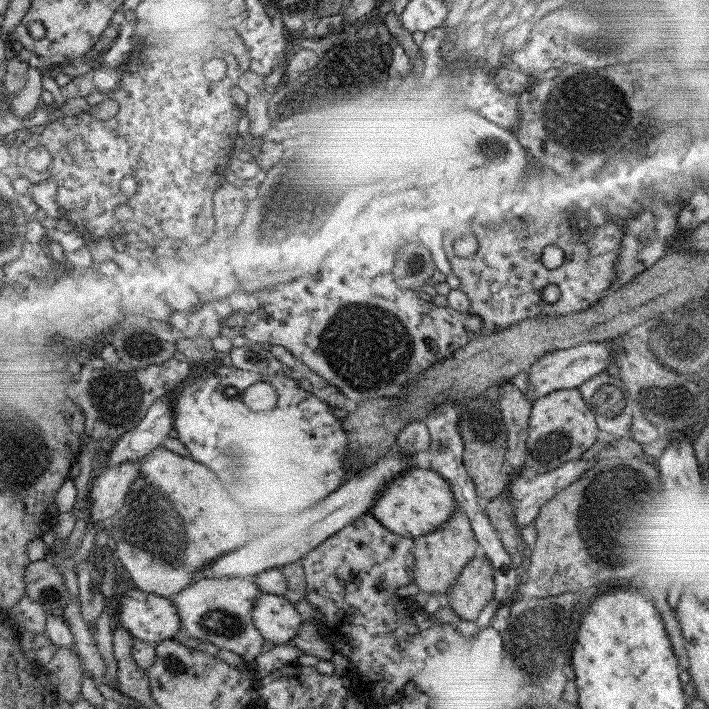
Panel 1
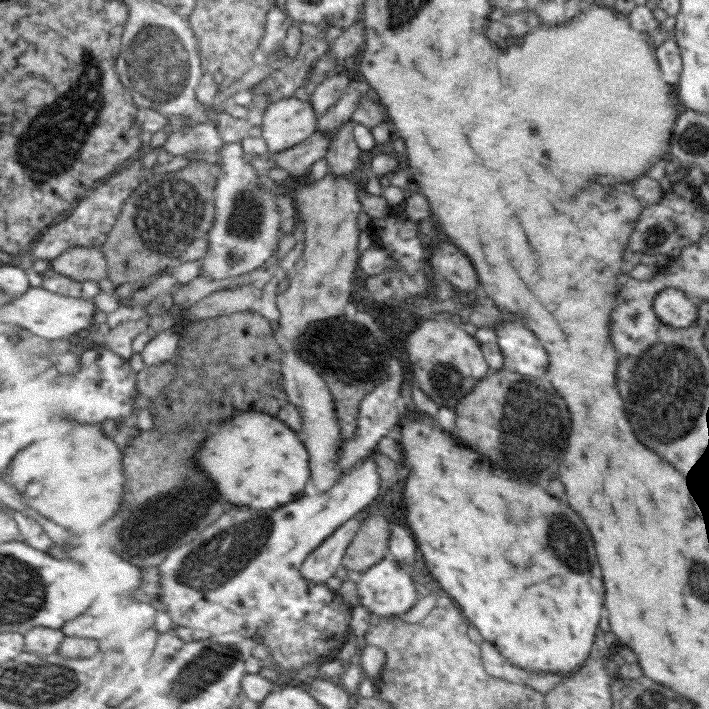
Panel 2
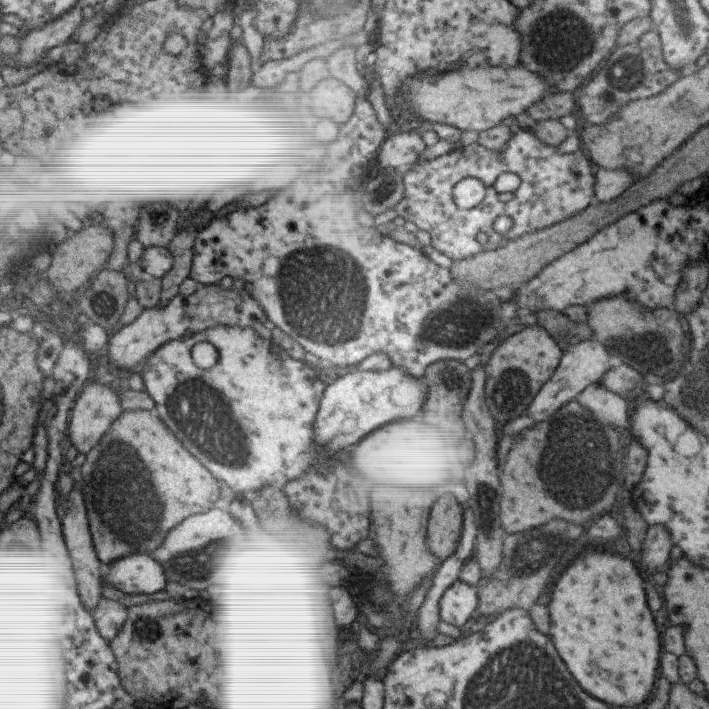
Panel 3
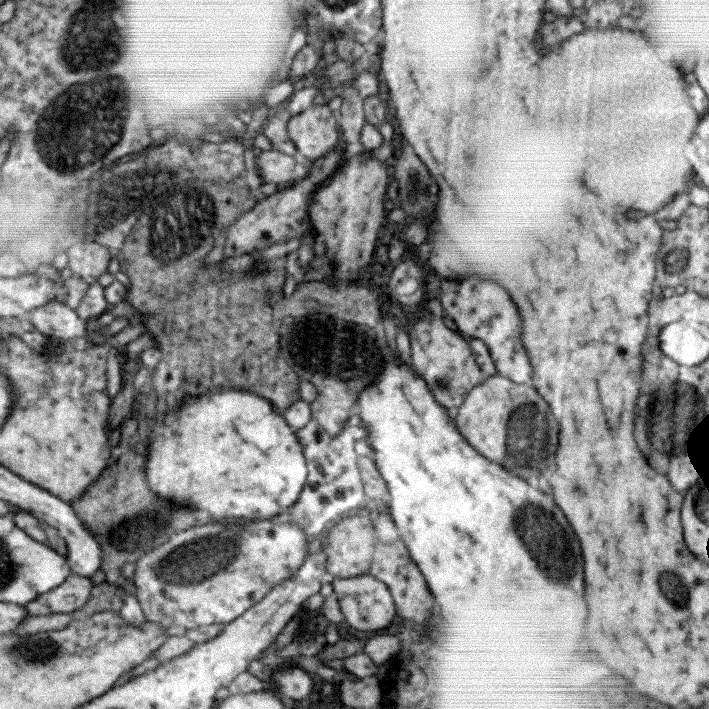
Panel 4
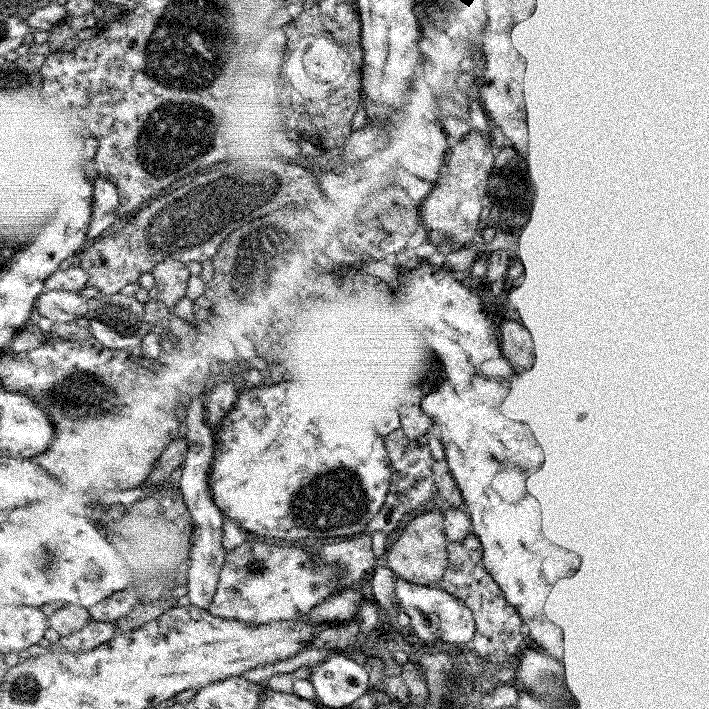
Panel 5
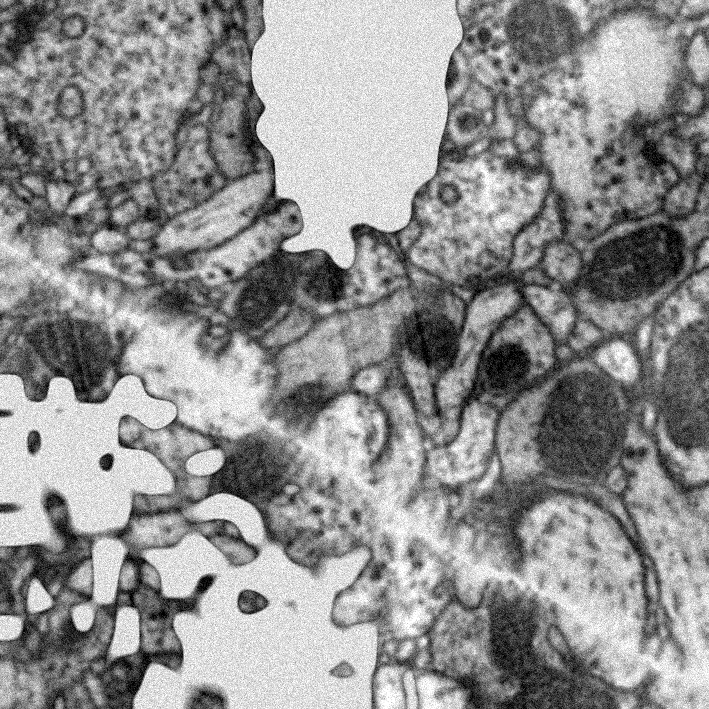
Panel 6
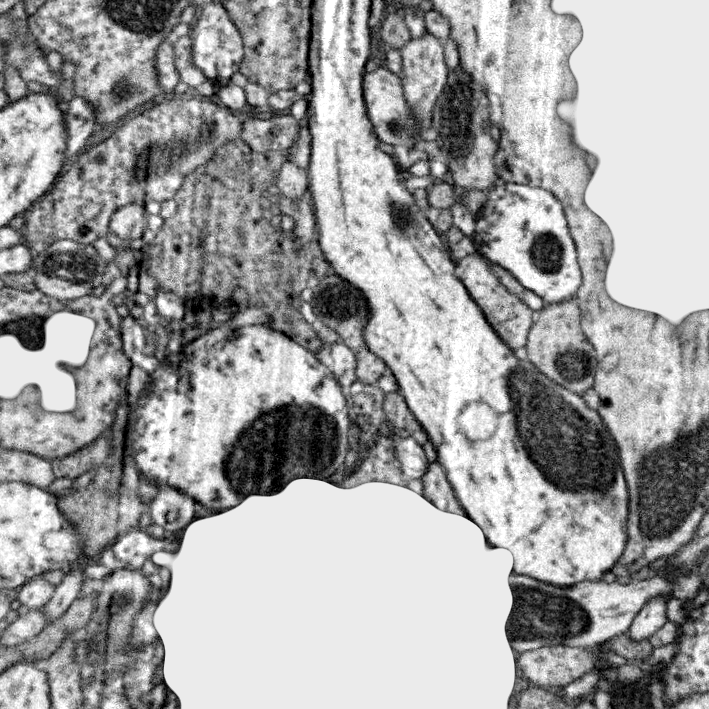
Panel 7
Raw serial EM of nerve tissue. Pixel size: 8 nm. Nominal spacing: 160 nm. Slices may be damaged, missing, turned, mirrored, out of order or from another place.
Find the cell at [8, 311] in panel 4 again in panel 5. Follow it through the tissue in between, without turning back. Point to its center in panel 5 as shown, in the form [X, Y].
[62, 307]

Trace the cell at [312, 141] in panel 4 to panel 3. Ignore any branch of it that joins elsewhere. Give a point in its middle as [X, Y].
[330, 99]

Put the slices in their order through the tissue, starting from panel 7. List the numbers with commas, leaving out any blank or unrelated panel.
7, 5, 4, 2, 6, 1, 3

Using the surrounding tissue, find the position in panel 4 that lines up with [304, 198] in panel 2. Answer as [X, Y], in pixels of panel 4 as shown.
[315, 204]

